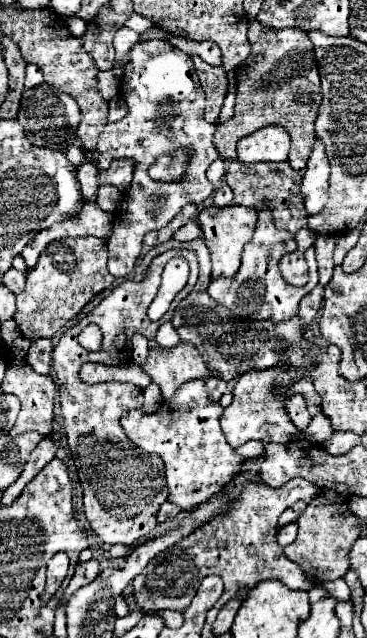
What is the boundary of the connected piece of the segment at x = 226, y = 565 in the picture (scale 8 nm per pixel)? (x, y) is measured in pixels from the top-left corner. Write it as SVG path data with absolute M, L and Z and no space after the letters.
M293 478L281 488L269 488L263 482L249 482L237 500L233 500L227 514L221 514L187 536L189 548L183 548L183 554L163 552L133 580L133 598L141 612L157 610L187 610L193 594L197 592L201 580L209 574L217 574L225 582L225 600L227 604L241 590L249 592L263 580L279 580L291 590L309 590L313 584L305 578L305 572L285 558L283 548L277 544L277 518L283 510L293 506L297 500L309 502L319 492L317 486L303 478Z

